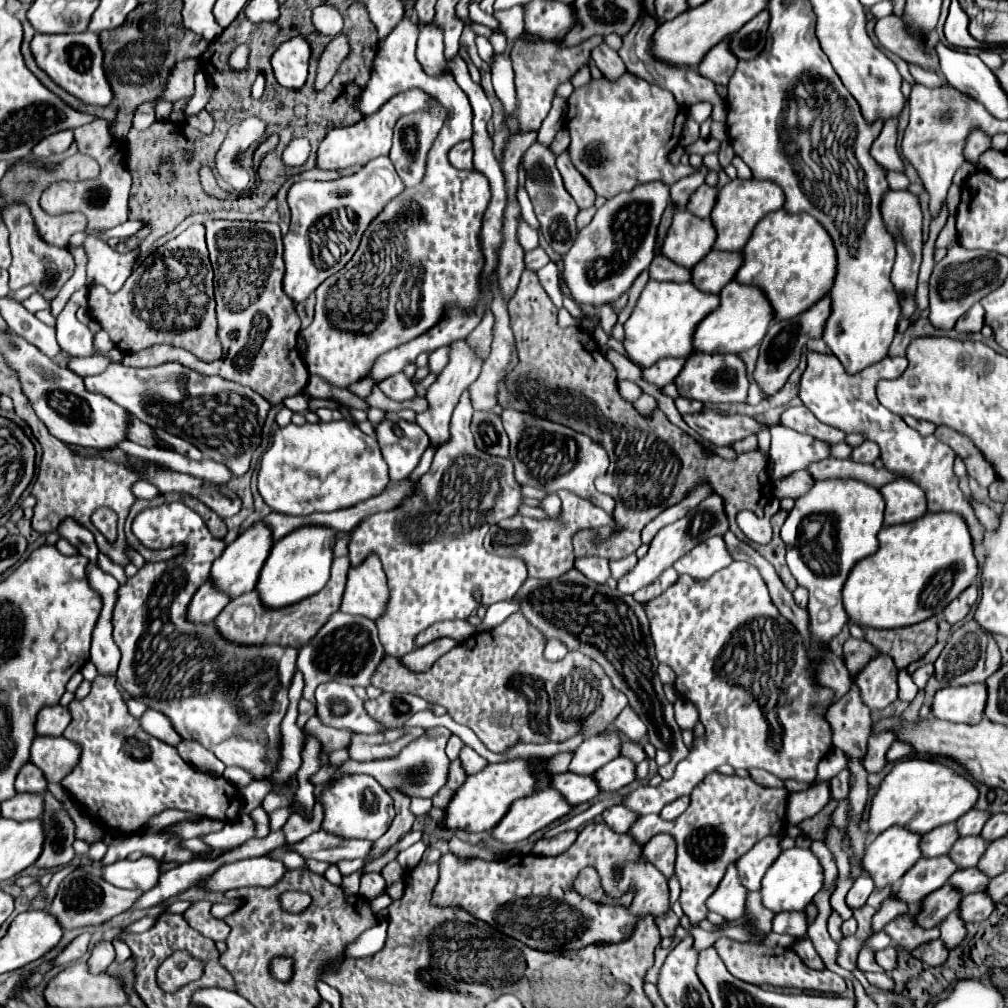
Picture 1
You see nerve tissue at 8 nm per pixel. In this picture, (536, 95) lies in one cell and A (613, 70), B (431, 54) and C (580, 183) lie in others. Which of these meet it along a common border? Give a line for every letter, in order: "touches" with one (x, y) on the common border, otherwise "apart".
A: touches (591, 50)
B: apart
C: apart

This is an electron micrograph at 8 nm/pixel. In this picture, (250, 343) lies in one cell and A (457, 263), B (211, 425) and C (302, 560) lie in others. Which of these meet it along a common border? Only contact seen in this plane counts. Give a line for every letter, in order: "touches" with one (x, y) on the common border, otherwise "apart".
A: touches (305, 364)
B: touches (203, 375)
C: apart

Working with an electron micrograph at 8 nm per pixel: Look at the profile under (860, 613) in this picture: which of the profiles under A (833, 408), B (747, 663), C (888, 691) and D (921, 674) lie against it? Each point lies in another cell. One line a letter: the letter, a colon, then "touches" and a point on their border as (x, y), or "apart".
A: touches (963, 521)
B: apart
C: apart
D: apart

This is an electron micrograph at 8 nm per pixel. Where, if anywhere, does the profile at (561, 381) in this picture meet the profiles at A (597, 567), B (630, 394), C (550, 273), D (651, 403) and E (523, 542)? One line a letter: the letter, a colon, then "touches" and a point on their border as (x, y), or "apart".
A: touches (595, 555)
B: touches (620, 394)
C: touches (546, 291)
D: touches (641, 412)
E: touches (590, 529)

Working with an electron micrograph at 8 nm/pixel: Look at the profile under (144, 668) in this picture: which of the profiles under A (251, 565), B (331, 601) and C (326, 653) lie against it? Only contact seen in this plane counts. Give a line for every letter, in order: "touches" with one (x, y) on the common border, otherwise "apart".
A: touches (213, 561)
B: touches (250, 645)
C: touches (296, 659)

